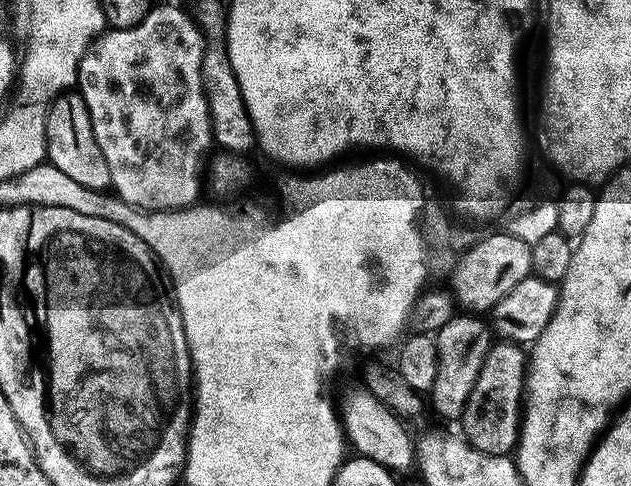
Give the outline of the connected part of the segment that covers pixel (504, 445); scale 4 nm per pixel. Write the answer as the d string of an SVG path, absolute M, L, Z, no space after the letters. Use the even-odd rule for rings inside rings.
M496 342L491 345L482 362L482 370L478 370L478 382L474 382L474 390L470 390L470 398L466 398L464 413L458 421L459 431L470 446L482 450L482 454L495 456L509 455L515 449L520 436L522 419L522 399L526 379L526 352L519 344L511 342Z

